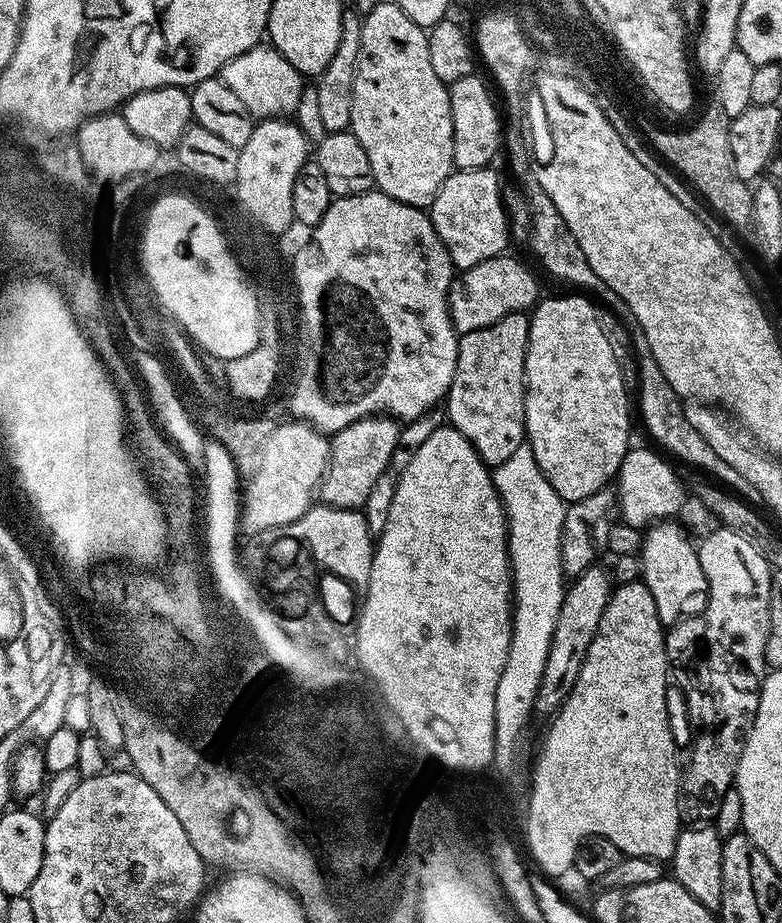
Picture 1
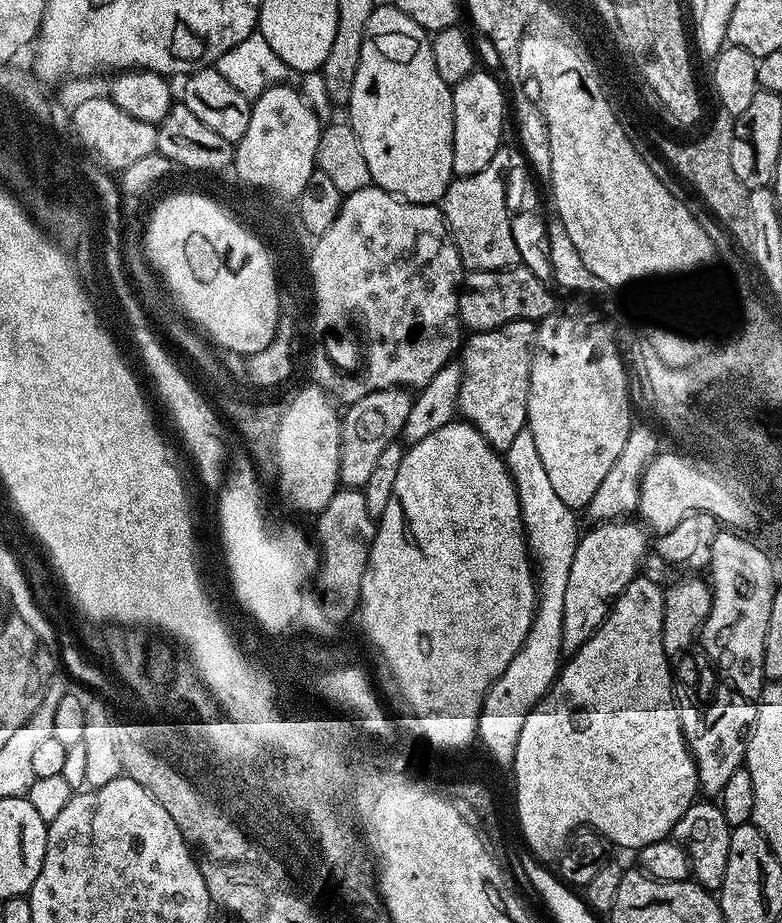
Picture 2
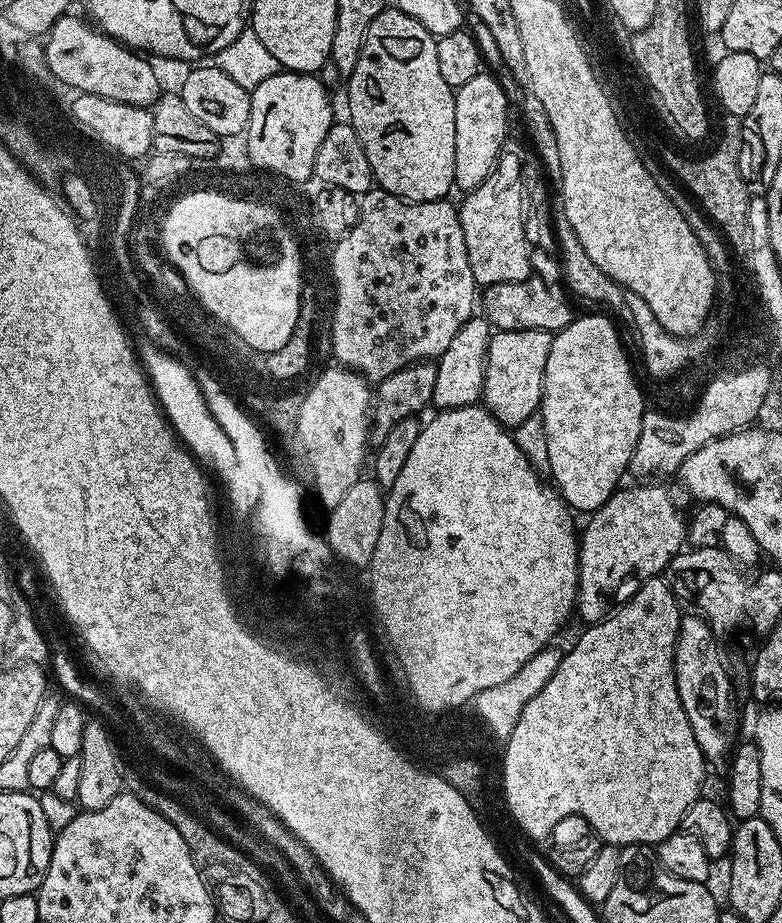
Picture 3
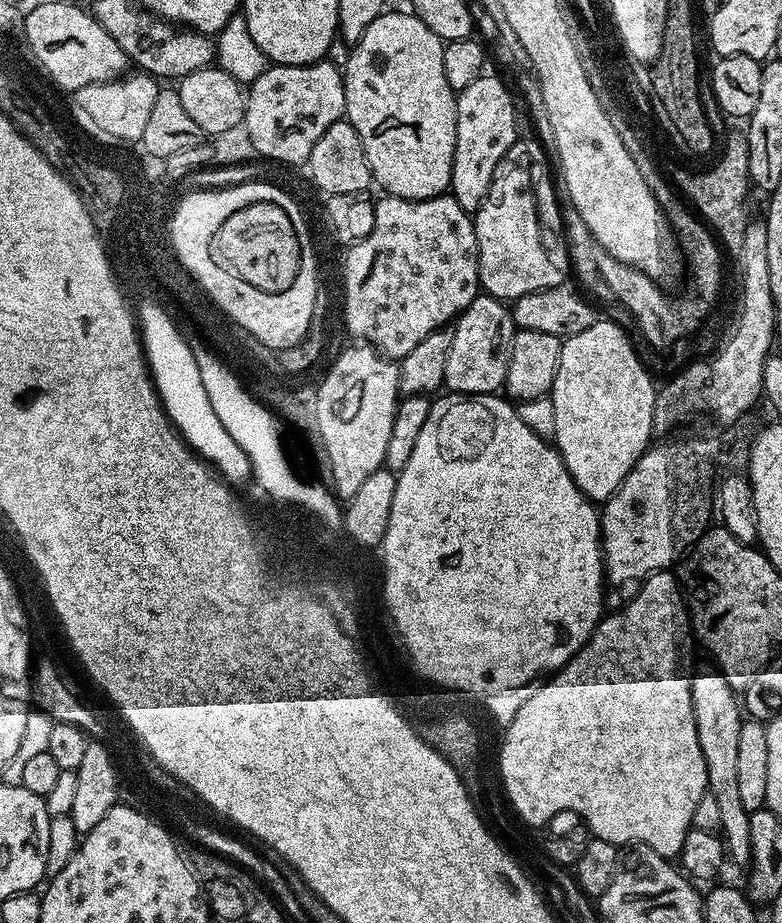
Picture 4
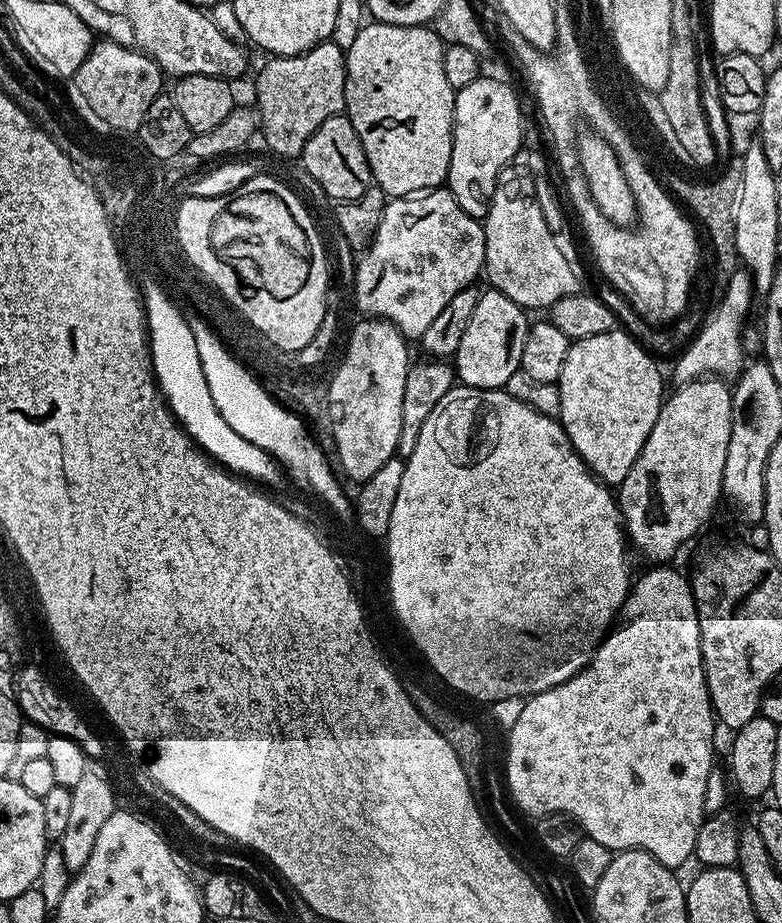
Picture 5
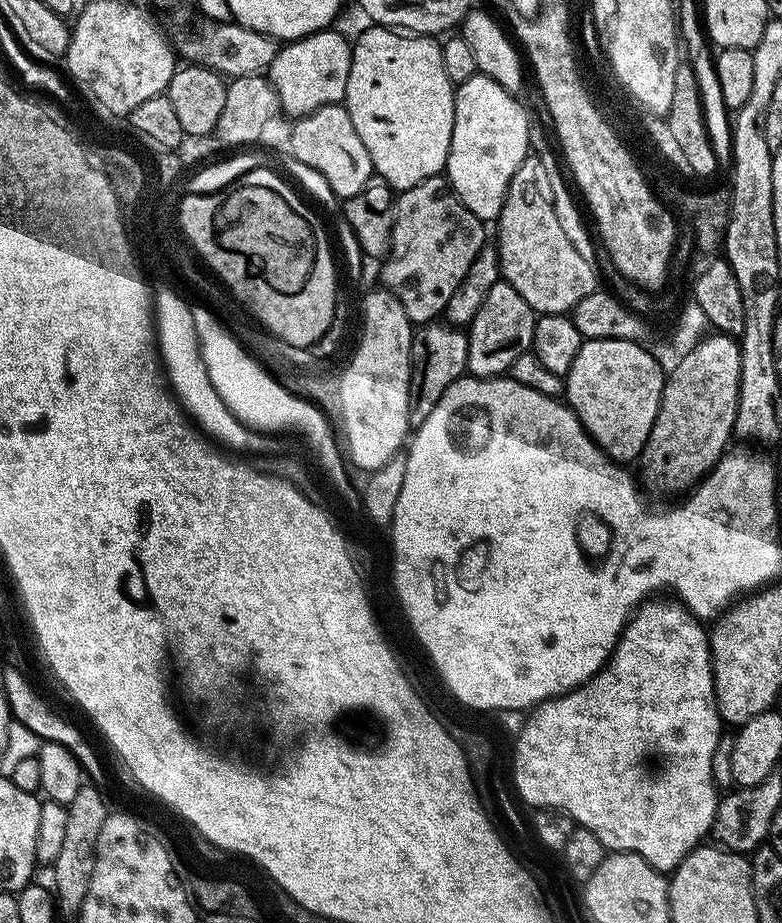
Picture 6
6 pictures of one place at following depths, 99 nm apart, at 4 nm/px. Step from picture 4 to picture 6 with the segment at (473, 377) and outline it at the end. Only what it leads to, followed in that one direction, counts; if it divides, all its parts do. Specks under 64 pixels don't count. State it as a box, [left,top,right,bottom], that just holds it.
[467,278,537,378]

